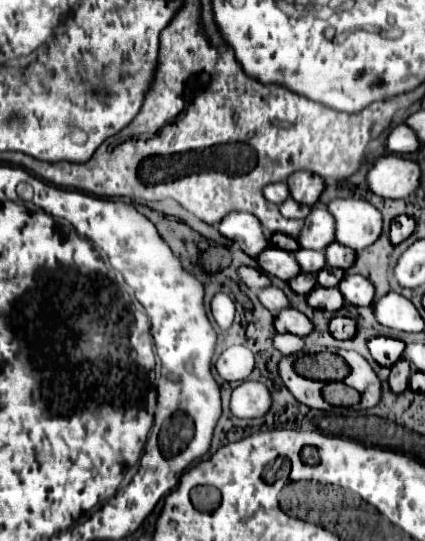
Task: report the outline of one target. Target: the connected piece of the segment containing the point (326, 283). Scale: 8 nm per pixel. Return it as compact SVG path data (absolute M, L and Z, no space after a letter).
M323 267L317 273L317 283L321 287L337 287L337 283L343 279L343 271L341 269L331 269L331 267Z

